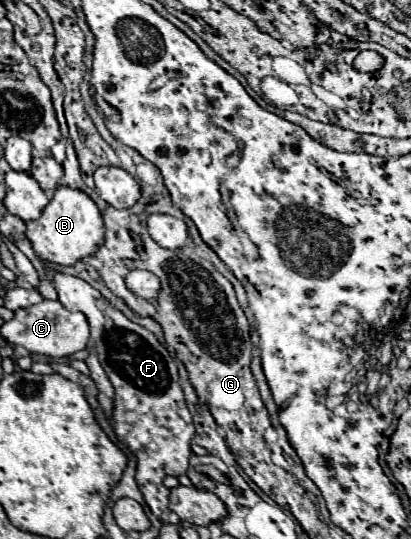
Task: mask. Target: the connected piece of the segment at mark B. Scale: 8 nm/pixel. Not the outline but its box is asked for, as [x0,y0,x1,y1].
[26,186,104,266]

